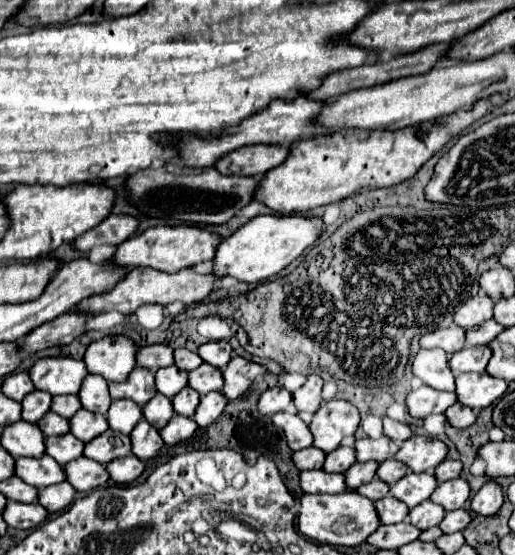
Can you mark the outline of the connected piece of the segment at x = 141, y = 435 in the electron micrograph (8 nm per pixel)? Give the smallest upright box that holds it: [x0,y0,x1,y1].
[129,419,163,461]

